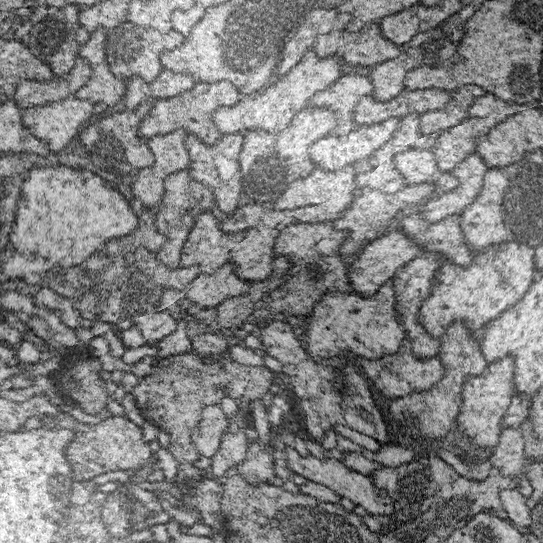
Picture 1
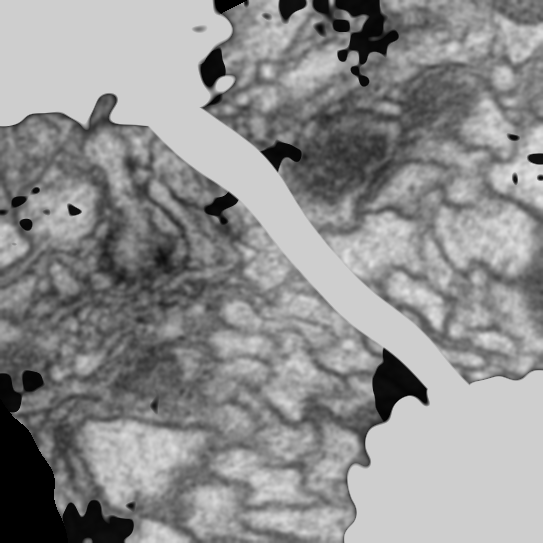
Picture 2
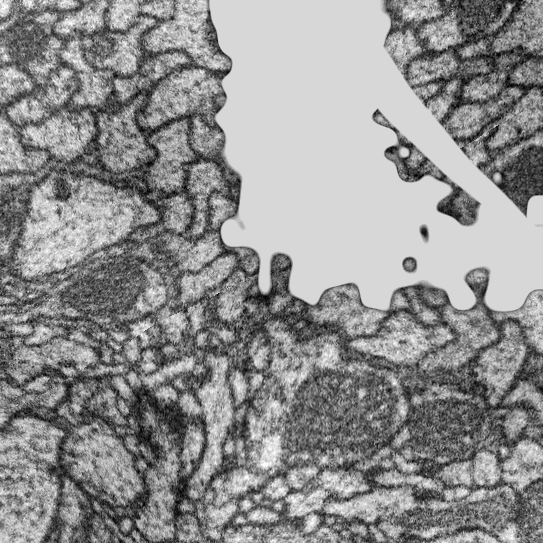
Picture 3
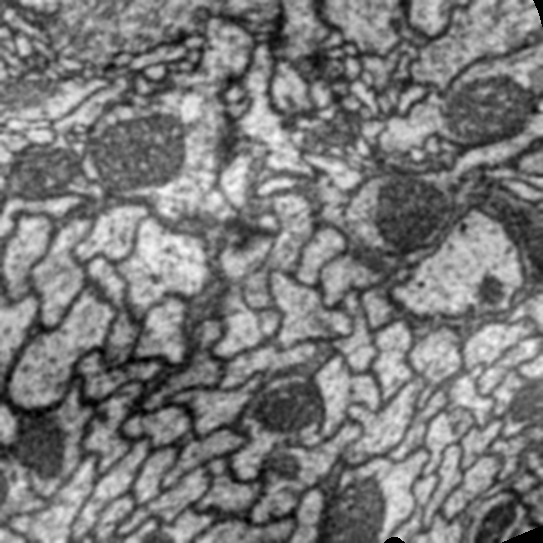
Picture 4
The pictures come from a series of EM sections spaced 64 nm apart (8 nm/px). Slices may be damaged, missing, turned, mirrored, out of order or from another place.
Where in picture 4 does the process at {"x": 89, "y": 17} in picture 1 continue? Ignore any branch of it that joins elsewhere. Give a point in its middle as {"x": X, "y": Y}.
{"x": 474, "y": 442}

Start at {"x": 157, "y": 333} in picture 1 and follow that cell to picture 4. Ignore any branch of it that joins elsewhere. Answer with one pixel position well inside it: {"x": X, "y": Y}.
{"x": 348, "y": 178}

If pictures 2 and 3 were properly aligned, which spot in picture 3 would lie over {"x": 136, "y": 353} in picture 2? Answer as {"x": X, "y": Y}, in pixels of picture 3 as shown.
{"x": 97, "y": 318}

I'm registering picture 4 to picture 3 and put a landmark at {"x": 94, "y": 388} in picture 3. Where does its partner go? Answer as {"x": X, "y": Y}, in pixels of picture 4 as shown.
{"x": 392, "y": 85}

